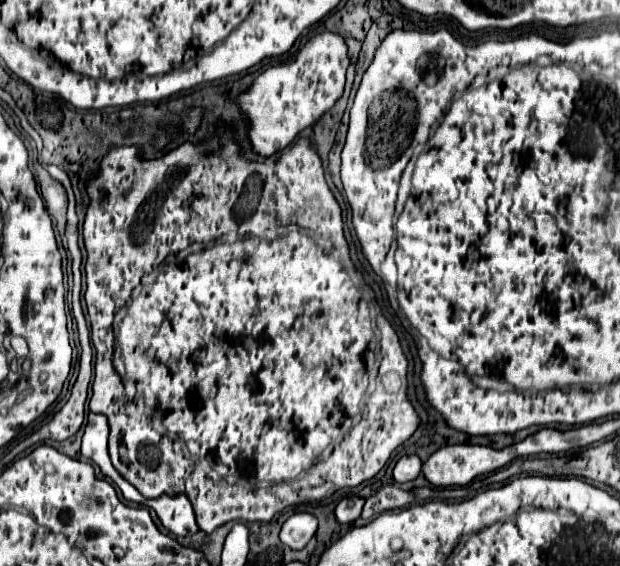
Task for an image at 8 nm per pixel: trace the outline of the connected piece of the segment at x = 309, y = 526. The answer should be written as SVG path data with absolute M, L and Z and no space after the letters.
M306 512L292 514L282 524L280 540L282 540L282 544L286 544L292 550L302 550L310 542L310 538L316 534L316 526L318 526L318 522L312 514L306 514Z

